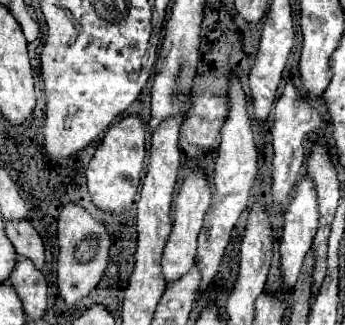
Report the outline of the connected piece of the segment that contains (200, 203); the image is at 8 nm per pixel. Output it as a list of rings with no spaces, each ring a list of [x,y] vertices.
[[[194,170],[188,174],[188,178],[184,180],[184,184],[178,190],[176,196],[176,204],[174,204],[174,224],[172,224],[172,234],[166,242],[164,254],[162,254],[162,274],[164,274],[164,282],[172,284],[176,280],[180,280],[186,272],[192,270],[194,266],[194,252],[196,252],[196,238],[198,232],[202,228],[202,218],[206,214],[206,210],[210,208],[212,202],[212,192],[210,186],[206,182],[206,176],[202,170]]]

